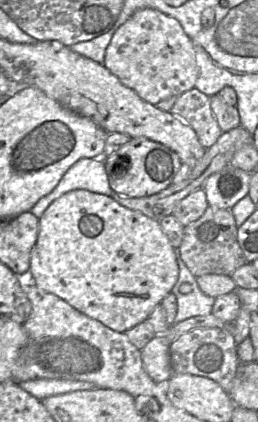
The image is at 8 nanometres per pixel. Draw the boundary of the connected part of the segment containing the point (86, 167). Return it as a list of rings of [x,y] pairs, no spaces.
[[[84,158],[73,164],[63,175],[55,189],[42,197],[30,210],[39,220],[47,207],[72,190],[87,190],[90,192],[112,196],[115,193],[109,185],[105,171],[104,158]]]

